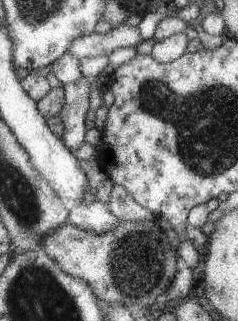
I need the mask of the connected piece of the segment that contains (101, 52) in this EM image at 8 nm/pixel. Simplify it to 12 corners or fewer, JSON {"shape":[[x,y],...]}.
{"shape":[[138,26],[76,38],[68,53],[80,61],[110,57],[142,43]]}

